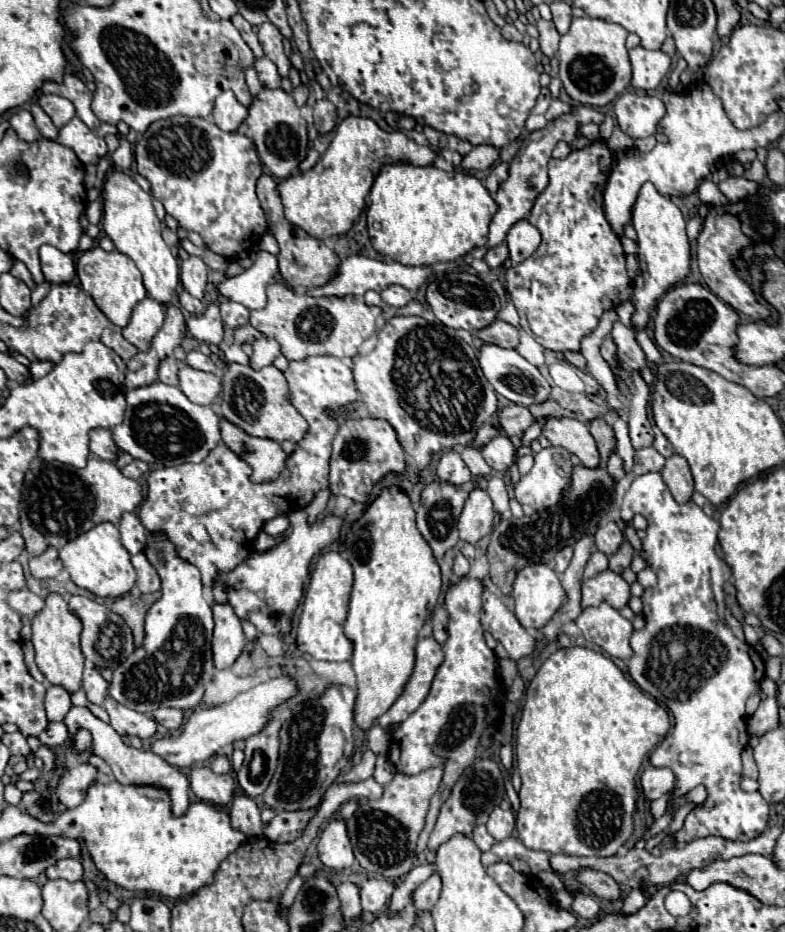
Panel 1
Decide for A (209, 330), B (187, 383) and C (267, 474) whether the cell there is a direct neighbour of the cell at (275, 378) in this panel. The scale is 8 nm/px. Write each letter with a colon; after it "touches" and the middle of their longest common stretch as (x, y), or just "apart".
A: apart
B: touches (221, 388)
C: touches (246, 430)

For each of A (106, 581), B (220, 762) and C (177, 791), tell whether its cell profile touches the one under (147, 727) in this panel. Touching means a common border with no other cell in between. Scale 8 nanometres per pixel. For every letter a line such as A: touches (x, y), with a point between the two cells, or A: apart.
A: apart
B: apart
C: touches (114, 729)

